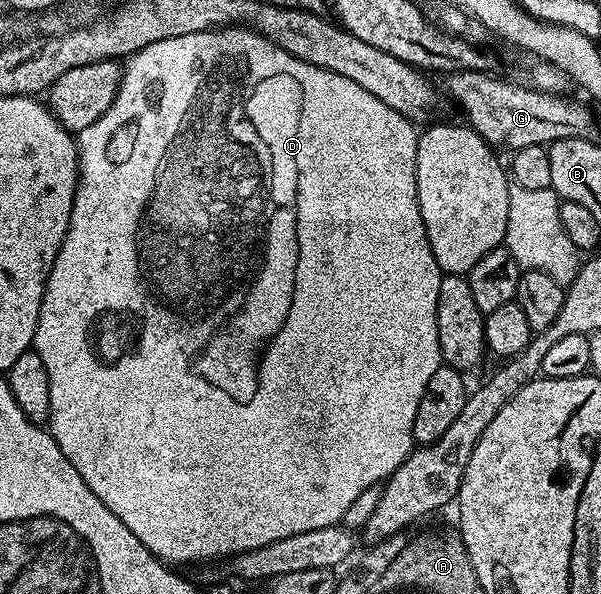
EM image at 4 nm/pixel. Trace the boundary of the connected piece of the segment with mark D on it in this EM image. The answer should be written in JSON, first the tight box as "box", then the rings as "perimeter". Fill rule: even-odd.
{"box":[33,25,444,565],"perimeter":[[[236,25],[236,26],[234,26],[234,27],[220,27],[220,28],[218,28],[218,29],[216,29],[216,30],[213,30],[213,31],[202,31],[202,32],[201,32],[201,33],[185,33],[185,37],[169,37],[169,38],[168,38],[168,39],[166,39],[166,40],[165,40],[165,41],[157,41],[157,42],[156,42],[156,43],[154,43],[154,44],[153,44],[153,45],[145,45],[145,49],[141,49],[141,50],[140,50],[140,51],[138,51],[138,52],[137,52],[137,54],[136,54],[136,55],[133,55],[133,56],[130,56],[130,58],[128,58],[128,59],[127,59],[127,60],[126,60],[126,62],[124,62],[124,63],[123,63],[123,64],[122,64],[122,68],[123,68],[123,76],[122,76],[122,77],[121,77],[121,81],[120,81],[120,82],[119,82],[119,88],[118,88],[118,89],[117,89],[117,97],[116,97],[116,98],[115,98],[115,100],[114,100],[114,101],[113,101],[113,105],[109,105],[109,109],[108,109],[108,110],[107,110],[107,111],[106,111],[106,112],[105,112],[105,113],[104,113],[104,115],[103,115],[103,116],[101,116],[101,118],[100,118],[100,119],[98,119],[98,120],[97,120],[97,121],[93,121],[93,125],[89,125],[89,129],[85,129],[85,130],[84,130],[84,131],[80,131],[80,132],[78,132],[78,135],[77,135],[77,146],[78,146],[78,149],[79,149],[79,181],[78,181],[78,183],[76,183],[76,184],[75,184],[75,200],[74,200],[74,201],[73,201],[73,209],[72,209],[72,210],[71,210],[71,216],[70,216],[70,217],[69,217],[69,229],[68,229],[68,230],[67,230],[67,232],[66,232],[66,233],[65,233],[65,241],[64,241],[64,242],[63,242],[63,244],[62,244],[62,245],[61,245],[61,249],[60,249],[60,250],[59,250],[59,252],[58,252],[58,253],[57,253],[57,257],[56,257],[56,258],[55,258],[55,260],[54,260],[54,261],[53,261],[53,269],[52,269],[52,270],[51,270],[51,272],[50,272],[50,273],[49,273],[49,277],[48,277],[48,278],[47,278],[47,284],[46,284],[46,285],[45,285],[45,293],[44,293],[44,294],[43,294],[43,300],[42,300],[42,301],[41,301],[41,313],[40,313],[40,314],[39,314],[39,316],[38,316],[38,317],[37,317],[37,329],[36,329],[36,330],[35,330],[35,342],[34,342],[34,344],[33,344],[33,350],[34,350],[34,351],[35,351],[35,352],[36,352],[36,353],[37,353],[37,357],[41,357],[41,361],[42,361],[42,362],[43,362],[43,363],[44,363],[44,364],[45,364],[45,373],[49,373],[49,405],[50,405],[50,406],[51,406],[51,418],[50,418],[50,420],[49,420],[49,430],[50,430],[50,432],[51,432],[51,436],[53,436],[53,437],[54,437],[54,439],[55,439],[55,440],[56,440],[56,441],[57,441],[57,445],[58,445],[58,446],[59,446],[59,448],[60,448],[60,449],[61,449],[61,453],[65,453],[65,457],[66,457],[66,458],[67,458],[67,460],[68,460],[68,461],[69,461],[69,465],[73,465],[73,469],[77,469],[77,473],[81,473],[81,481],[85,481],[85,485],[89,485],[89,489],[93,489],[93,493],[97,493],[97,497],[101,497],[101,501],[105,501],[105,505],[106,505],[106,506],[107,506],[107,508],[109,508],[109,510],[110,510],[110,511],[112,511],[112,512],[113,512],[113,513],[117,513],[117,517],[118,517],[118,518],[119,518],[119,520],[120,520],[120,521],[121,521],[121,522],[123,522],[123,524],[124,524],[124,525],[125,525],[125,529],[129,529],[129,533],[133,533],[133,537],[137,537],[137,541],[141,541],[141,545],[145,545],[145,549],[149,549],[149,550],[150,550],[150,551],[152,551],[152,553],[153,553],[153,554],[155,554],[155,555],[156,555],[156,557],[157,557],[157,558],[159,558],[159,559],[160,559],[160,561],[162,561],[162,562],[164,562],[164,563],[166,563],[166,564],[168,564],[168,565],[179,565],[179,564],[175,564],[175,563],[195,563],[195,564],[194,564],[194,565],[199,565],[199,564],[202,564],[202,563],[203,563],[203,562],[204,562],[204,561],[223,561],[223,560],[226,560],[226,559],[227,559],[227,558],[228,558],[228,557],[230,557],[230,556],[232,556],[232,555],[240,555],[240,554],[241,554],[241,553],[245,553],[245,552],[246,552],[246,551],[248,551],[248,550],[249,550],[249,549],[261,549],[261,545],[269,545],[269,544],[270,544],[270,543],[272,543],[272,542],[273,542],[273,541],[281,541],[281,537],[293,537],[293,533],[309,533],[309,529],[325,529],[325,528],[326,528],[326,527],[334,527],[334,526],[336,526],[336,524],[338,524],[338,523],[339,523],[339,522],[340,522],[340,520],[342,520],[342,517],[343,517],[343,514],[344,514],[344,513],[345,513],[345,509],[349,509],[349,505],[353,505],[353,500],[354,500],[354,499],[355,499],[355,498],[357,498],[357,496],[358,496],[358,495],[360,495],[360,493],[365,493],[365,489],[369,489],[369,488],[370,488],[370,487],[374,487],[374,486],[376,486],[376,485],[379,485],[379,484],[382,484],[382,483],[383,483],[383,482],[384,482],[384,481],[385,481],[385,480],[386,480],[386,479],[388,479],[388,478],[389,478],[389,476],[391,476],[391,474],[393,474],[393,473],[394,473],[394,471],[395,471],[395,470],[396,470],[396,469],[397,469],[397,468],[398,468],[398,467],[399,467],[399,466],[401,466],[401,464],[403,464],[403,463],[404,463],[404,462],[405,462],[405,460],[406,460],[406,459],[408,459],[408,458],[409,458],[409,457],[410,457],[410,455],[411,455],[411,453],[412,453],[412,450],[413,450],[413,436],[412,436],[412,434],[411,434],[411,421],[412,421],[412,420],[413,420],[413,419],[415,419],[415,418],[416,418],[416,417],[417,417],[417,405],[418,405],[418,404],[419,404],[419,403],[418,403],[418,401],[417,401],[417,400],[416,400],[416,399],[403,399],[403,355],[395,355],[395,333],[397,333],[397,335],[439,335],[439,330],[438,330],[438,329],[437,329],[437,301],[438,301],[438,300],[439,300],[439,290],[440,290],[440,289],[441,289],[441,281],[442,281],[442,280],[443,280],[443,277],[444,277],[444,273],[443,273],[443,271],[442,271],[442,270],[441,270],[441,269],[440,269],[440,268],[439,268],[439,267],[438,267],[438,265],[437,265],[437,260],[436,260],[436,258],[435,258],[435,257],[433,257],[433,250],[432,250],[432,249],[431,249],[431,248],[430,248],[430,243],[429,243],[429,237],[428,237],[428,236],[427,236],[427,233],[426,233],[426,227],[425,227],[425,225],[424,225],[424,224],[423,224],[423,223],[422,223],[422,217],[421,217],[421,209],[420,209],[420,208],[419,208],[419,205],[418,205],[418,191],[417,191],[417,173],[416,173],[416,172],[415,172],[415,166],[416,166],[416,165],[417,165],[417,149],[418,149],[418,141],[419,141],[419,137],[420,137],[420,132],[419,132],[419,131],[418,131],[418,130],[417,130],[417,127],[416,127],[416,124],[414,124],[414,123],[412,123],[412,122],[411,122],[411,120],[410,120],[410,119],[406,119],[406,117],[404,117],[404,116],[403,116],[403,115],[402,115],[402,114],[401,114],[401,113],[397,113],[397,109],[389,109],[389,105],[385,105],[385,101],[377,101],[377,97],[373,97],[373,93],[369,93],[369,89],[361,89],[361,85],[357,85],[357,81],[349,81],[349,77],[341,77],[341,73],[333,73],[333,72],[332,72],[332,71],[330,71],[330,70],[329,70],[329,69],[321,69],[321,68],[320,68],[320,67],[318,67],[318,66],[317,66],[317,65],[313,65],[313,64],[312,64],[312,63],[307,63],[307,62],[305,62],[305,60],[304,60],[304,59],[296,59],[296,58],[295,58],[295,56],[294,56],[294,55],[291,55],[291,54],[289,54],[289,52],[287,52],[287,51],[282,51],[282,49],[280,49],[280,47],[276,47],[276,46],[275,46],[275,44],[274,44],[274,43],[270,43],[270,41],[269,41],[269,40],[268,40],[268,39],[267,39],[267,38],[266,38],[266,37],[265,37],[265,36],[264,36],[264,35],[260,35],[260,34],[259,34],[259,32],[258,32],[258,31],[252,31],[252,30],[251,30],[251,28],[250,28],[250,27],[240,27],[240,26],[238,26],[238,25]],[[339,331],[347,331],[347,335],[343,335],[343,343],[347,343],[347,347],[339,347]],[[323,351],[327,351],[327,355],[331,355],[331,351],[335,351],[335,363],[331,363],[331,359],[323,359]]]}

